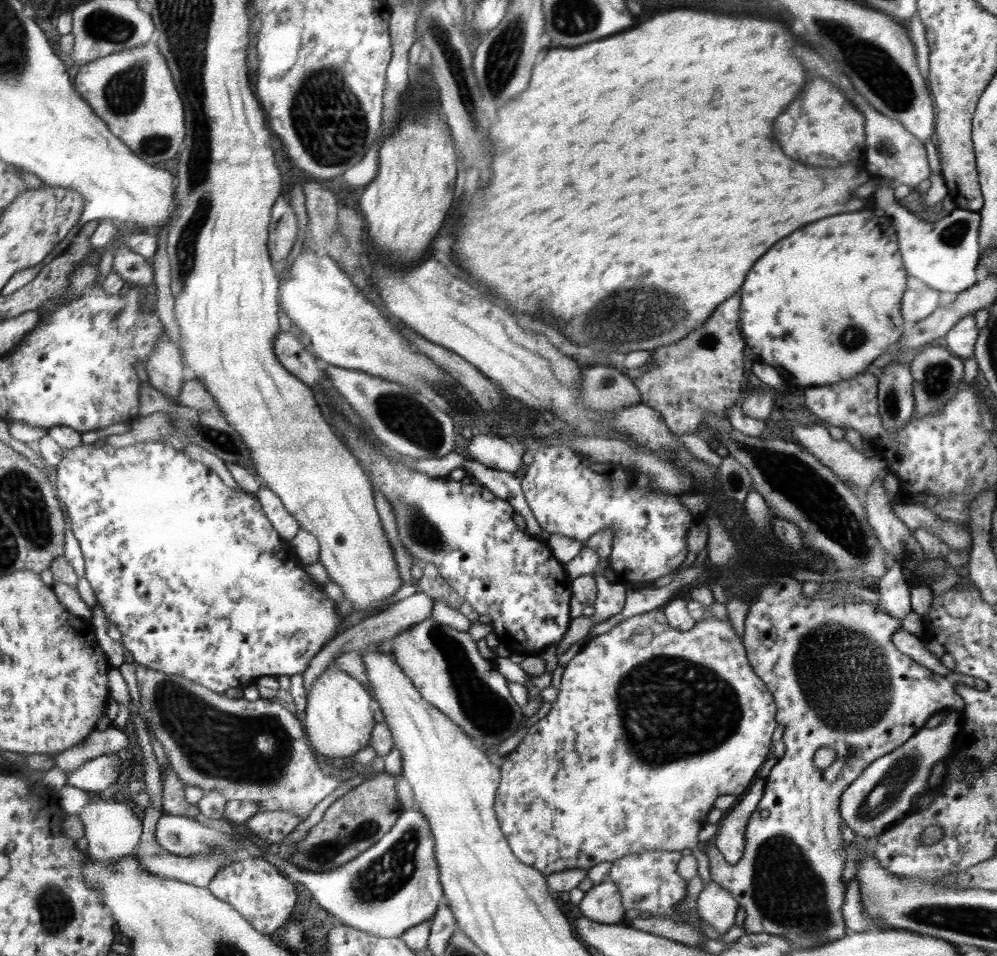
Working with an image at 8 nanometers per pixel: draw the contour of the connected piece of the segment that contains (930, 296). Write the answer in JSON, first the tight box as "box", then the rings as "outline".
{"box":[901,275,940,324],"outline":[[[908,275],[906,290],[901,300],[902,318],[907,324],[926,318],[940,306],[940,293],[926,286],[918,278]]]}

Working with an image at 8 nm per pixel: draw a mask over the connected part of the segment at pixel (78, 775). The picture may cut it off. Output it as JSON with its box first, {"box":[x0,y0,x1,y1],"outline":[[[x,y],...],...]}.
{"box":[67,754,122,792],"outline":[[[112,754],[102,755],[86,761],[67,776],[67,783],[84,791],[100,792],[116,783],[121,773],[122,760]]]}

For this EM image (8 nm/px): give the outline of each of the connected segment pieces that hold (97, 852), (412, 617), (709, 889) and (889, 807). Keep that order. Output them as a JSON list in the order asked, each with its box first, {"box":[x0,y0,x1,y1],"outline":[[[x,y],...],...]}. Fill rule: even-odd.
[{"box":[79,799,143,862],"outline":[[[93,799],[84,805],[79,817],[84,825],[83,849],[95,860],[115,862],[134,853],[141,842],[143,821],[126,803],[114,799]]]},{"box":[302,591,434,694],"outline":[[[415,591],[411,596],[380,608],[376,613],[363,618],[359,623],[337,634],[332,641],[328,642],[314,655],[314,658],[310,659],[308,668],[302,673],[306,694],[310,691],[312,683],[316,682],[318,675],[324,672],[328,666],[334,664],[334,659],[340,657],[340,654],[348,651],[348,649],[361,652],[364,649],[378,646],[385,641],[390,641],[403,634],[403,632],[408,632],[414,624],[420,624],[420,622],[432,617],[432,608],[434,608],[434,599],[426,595],[424,591]]]},{"box":[696,879,739,934],"outline":[[[710,879],[703,883],[703,889],[696,900],[696,912],[703,922],[708,922],[718,934],[724,934],[732,925],[739,909],[736,900],[718,883]]]},{"box":[840,710,960,840],"outline":[[[946,710],[941,723],[934,728],[922,727],[910,736],[905,743],[894,748],[893,751],[874,760],[866,766],[860,776],[844,789],[840,798],[840,816],[844,824],[849,826],[858,835],[860,840],[866,840],[872,836],[877,838],[893,824],[903,819],[912,808],[912,798],[929,792],[929,778],[937,762],[944,761],[955,750],[960,732],[960,711]]]}]

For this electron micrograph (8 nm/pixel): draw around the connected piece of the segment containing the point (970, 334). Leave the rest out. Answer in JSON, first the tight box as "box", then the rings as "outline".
{"box":[946,315,979,360],"outline":[[[973,315],[962,316],[946,335],[947,349],[953,356],[963,360],[970,359],[974,354],[974,347],[979,335]]]}

